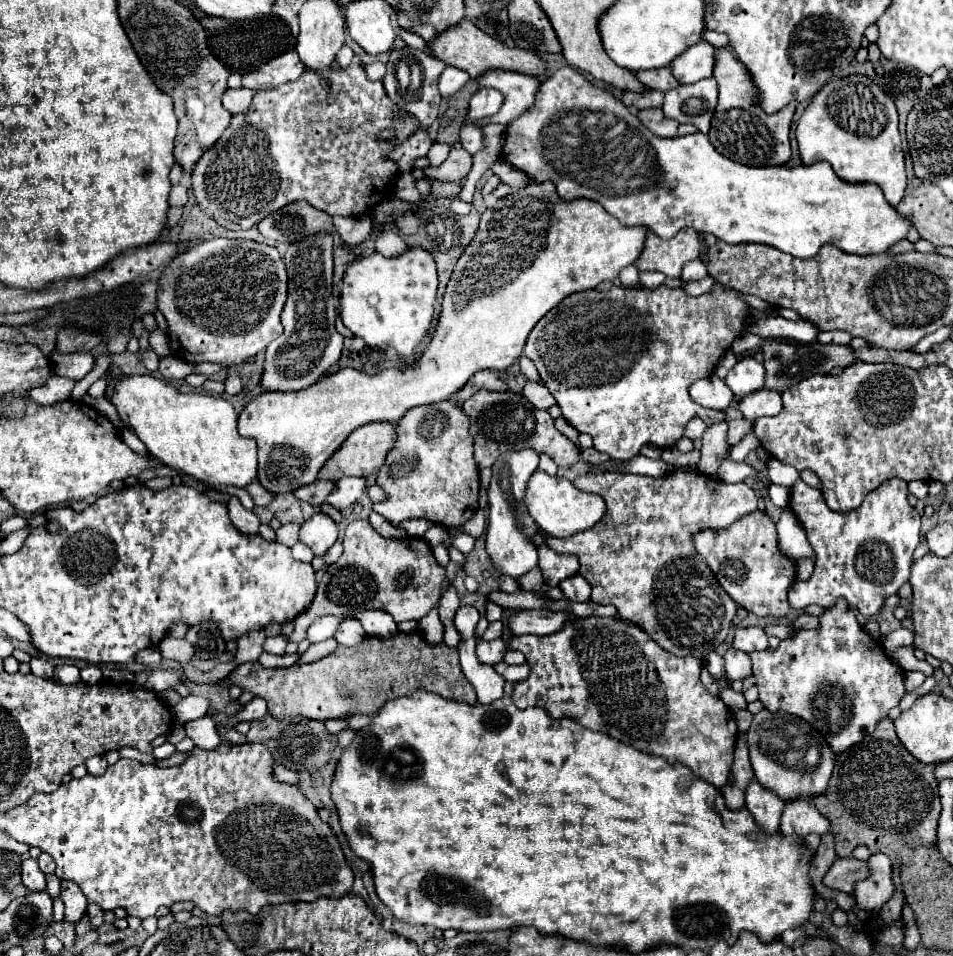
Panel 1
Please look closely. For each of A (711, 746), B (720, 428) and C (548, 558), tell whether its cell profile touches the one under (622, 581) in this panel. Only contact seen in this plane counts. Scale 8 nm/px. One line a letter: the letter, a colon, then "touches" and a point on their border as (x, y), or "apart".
A: touches (662, 647)
B: touches (704, 473)
C: touches (564, 553)

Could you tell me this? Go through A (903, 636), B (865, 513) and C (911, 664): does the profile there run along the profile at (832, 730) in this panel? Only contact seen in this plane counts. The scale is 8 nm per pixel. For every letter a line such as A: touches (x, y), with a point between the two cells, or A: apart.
A: touches (884, 649)
B: touches (839, 600)
C: touches (897, 664)

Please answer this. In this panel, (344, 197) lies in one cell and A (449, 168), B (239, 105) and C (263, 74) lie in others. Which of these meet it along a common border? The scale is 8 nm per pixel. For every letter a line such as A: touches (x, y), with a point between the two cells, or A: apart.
A: apart
B: touches (247, 108)
C: touches (279, 85)

